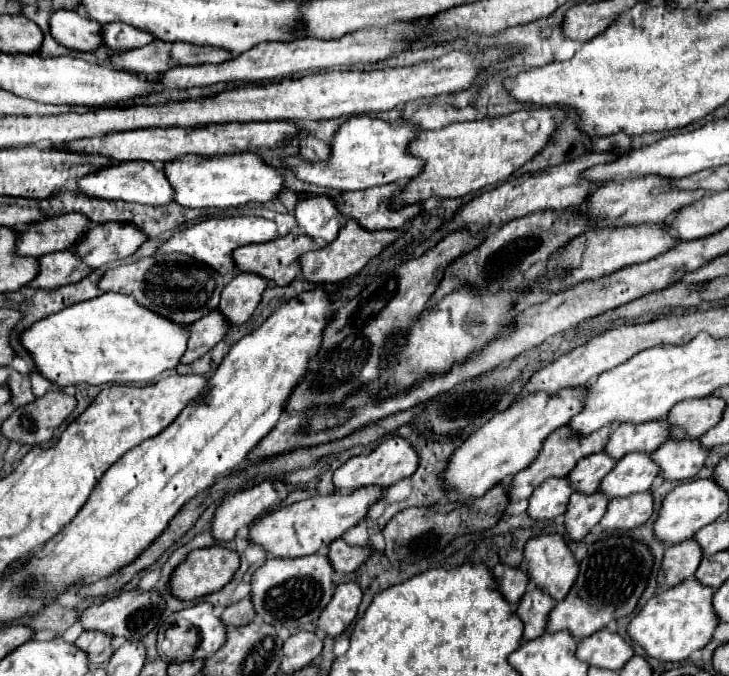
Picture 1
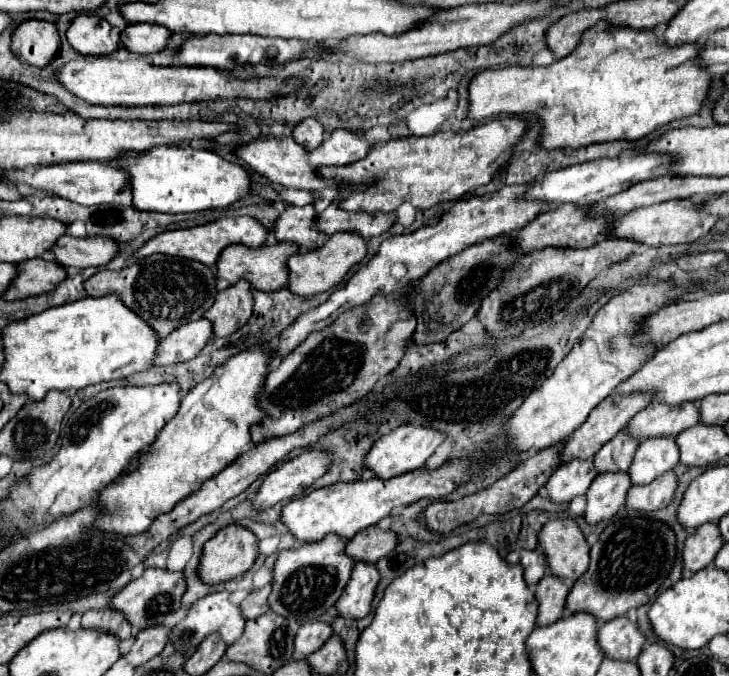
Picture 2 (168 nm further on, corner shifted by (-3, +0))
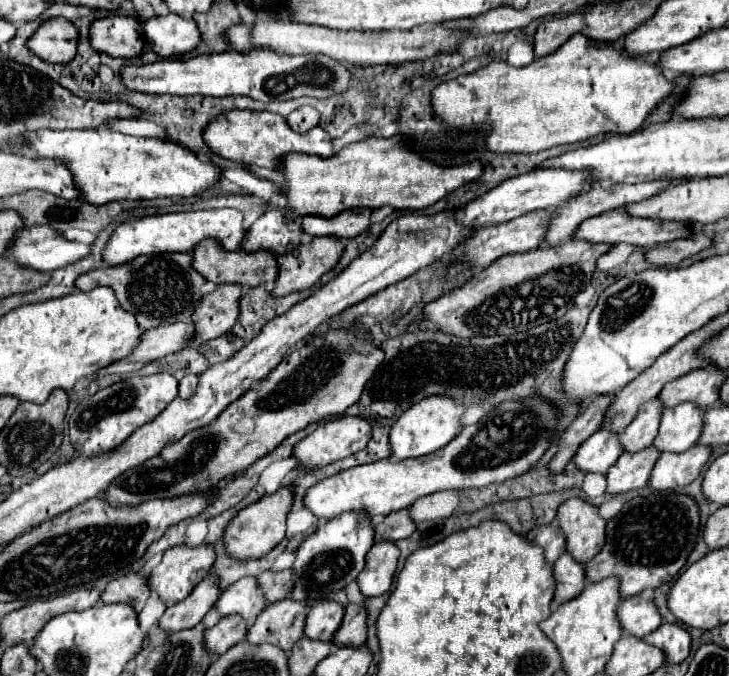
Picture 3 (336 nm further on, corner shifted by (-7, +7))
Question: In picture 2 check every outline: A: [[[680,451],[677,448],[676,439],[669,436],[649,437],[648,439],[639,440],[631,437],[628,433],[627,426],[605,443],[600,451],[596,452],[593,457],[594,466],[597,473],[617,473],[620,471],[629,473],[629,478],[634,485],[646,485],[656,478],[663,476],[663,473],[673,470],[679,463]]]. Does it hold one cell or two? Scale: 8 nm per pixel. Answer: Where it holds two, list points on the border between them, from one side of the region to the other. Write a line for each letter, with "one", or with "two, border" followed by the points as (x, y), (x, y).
A: two, border (641, 440), (636, 447), (628, 471)

